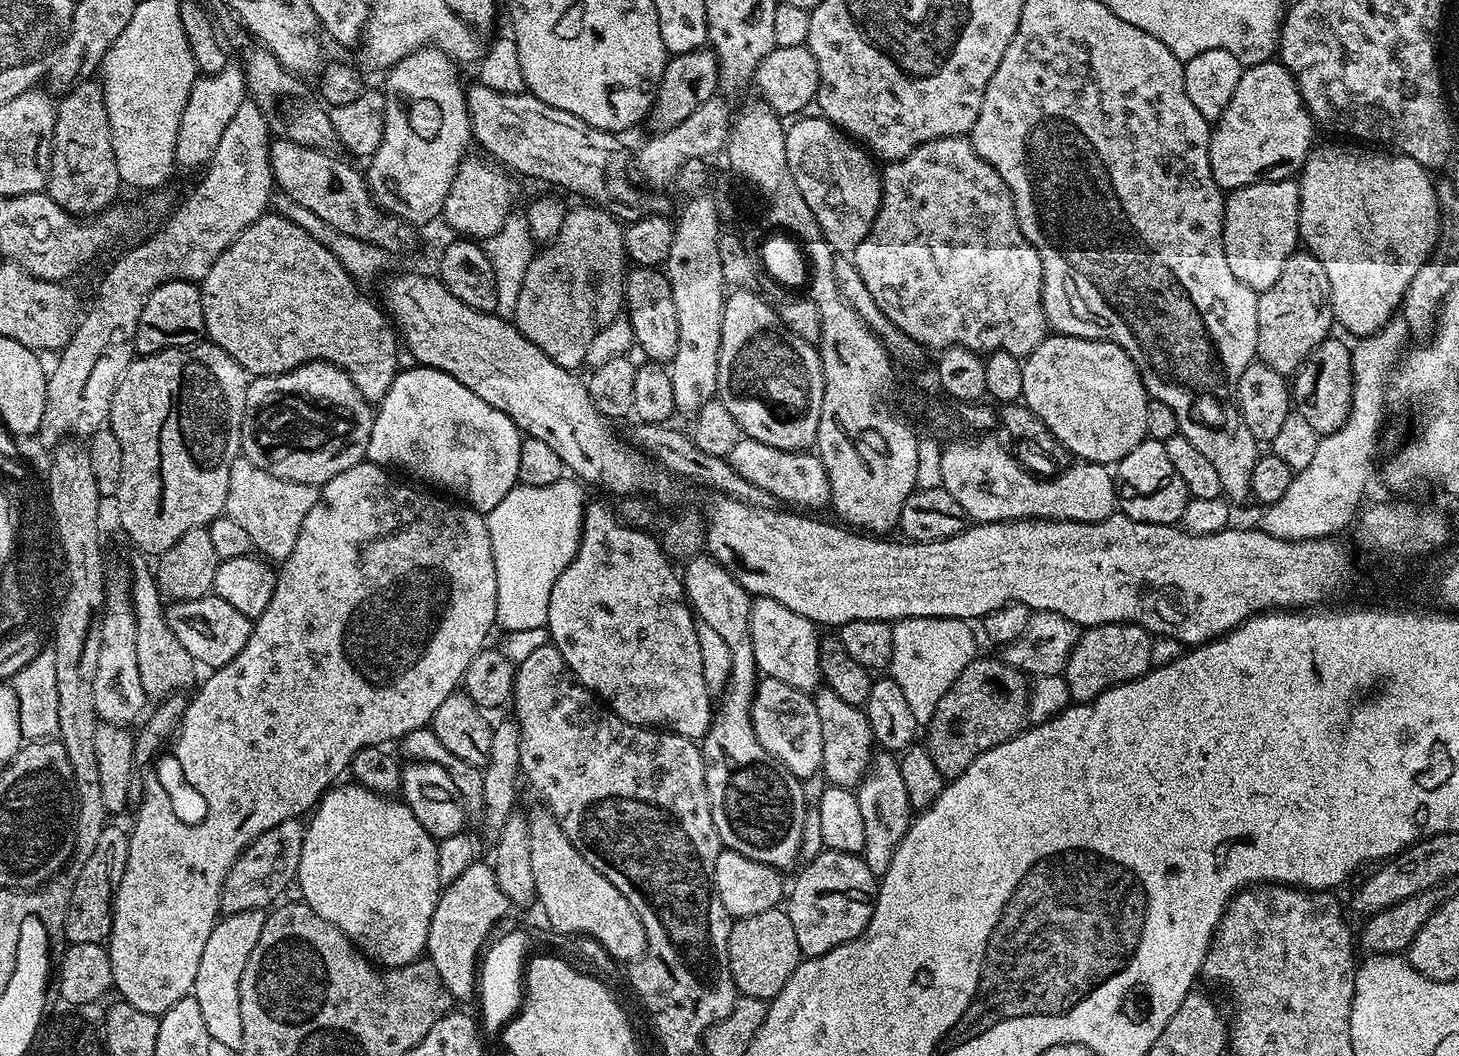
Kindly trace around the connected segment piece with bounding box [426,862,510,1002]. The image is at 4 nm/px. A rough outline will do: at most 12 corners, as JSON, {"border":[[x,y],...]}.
{"border":[[473,862],[441,891],[428,935],[453,1001],[478,992],[488,931],[510,911]]}

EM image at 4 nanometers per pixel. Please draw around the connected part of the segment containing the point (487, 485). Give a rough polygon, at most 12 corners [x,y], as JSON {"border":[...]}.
{"border":[[437,368],[397,371],[367,463],[490,513],[522,433]]}

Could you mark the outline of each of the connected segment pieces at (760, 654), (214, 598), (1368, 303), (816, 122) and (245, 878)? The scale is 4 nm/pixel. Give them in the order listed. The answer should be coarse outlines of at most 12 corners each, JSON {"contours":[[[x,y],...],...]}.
{"contours":[[[757,596],[757,669],[799,692],[821,687],[817,625]],[[220,596],[174,600],[164,617],[197,665],[246,646],[253,621]],[[1313,147],[1300,240],[1372,336],[1440,237],[1429,169]],[[823,116],[785,131],[788,172],[837,254],[880,209],[873,157]],[[305,825],[252,841],[224,880],[221,913],[267,909],[300,870]]]}

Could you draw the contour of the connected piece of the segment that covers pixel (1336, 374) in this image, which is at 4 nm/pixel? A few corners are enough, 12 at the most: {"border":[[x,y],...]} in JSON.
{"border":[[1335,338],[1290,384],[1295,411],[1320,437],[1350,414],[1352,348]]}

